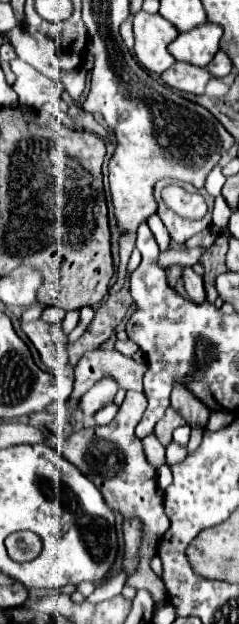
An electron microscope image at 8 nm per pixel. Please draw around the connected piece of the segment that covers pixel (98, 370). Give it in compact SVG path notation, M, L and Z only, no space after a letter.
M105 348L89 350L75 366L75 386L71 394L71 404L75 406L79 398L103 378L115 380L121 390L143 392L145 372L147 364L139 364L117 350L105 350Z

